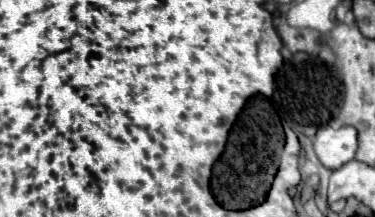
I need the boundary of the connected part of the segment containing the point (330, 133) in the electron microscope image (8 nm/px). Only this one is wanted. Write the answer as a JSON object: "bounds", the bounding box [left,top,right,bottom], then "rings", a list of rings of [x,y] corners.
{"bounds":[314,126,358,170],"rings":[[[322,126],[314,136],[316,156],[328,170],[338,170],[346,162],[354,160],[356,146],[358,140],[356,140],[356,130],[352,126],[342,126],[342,128]]]}

